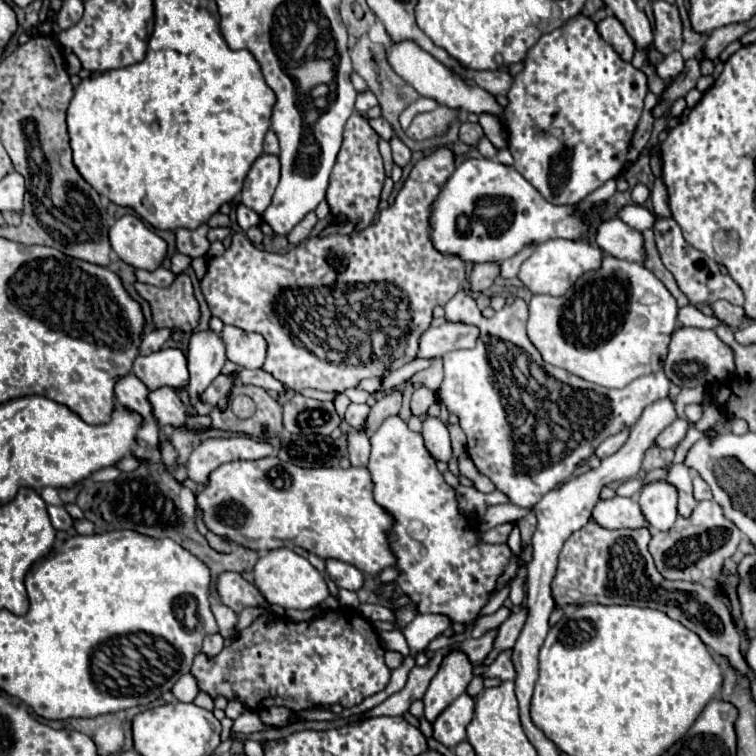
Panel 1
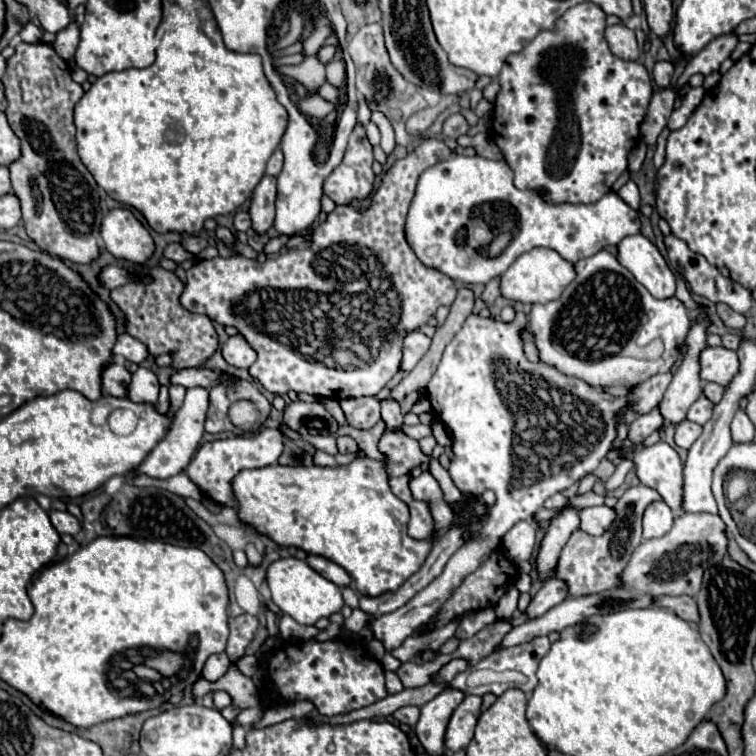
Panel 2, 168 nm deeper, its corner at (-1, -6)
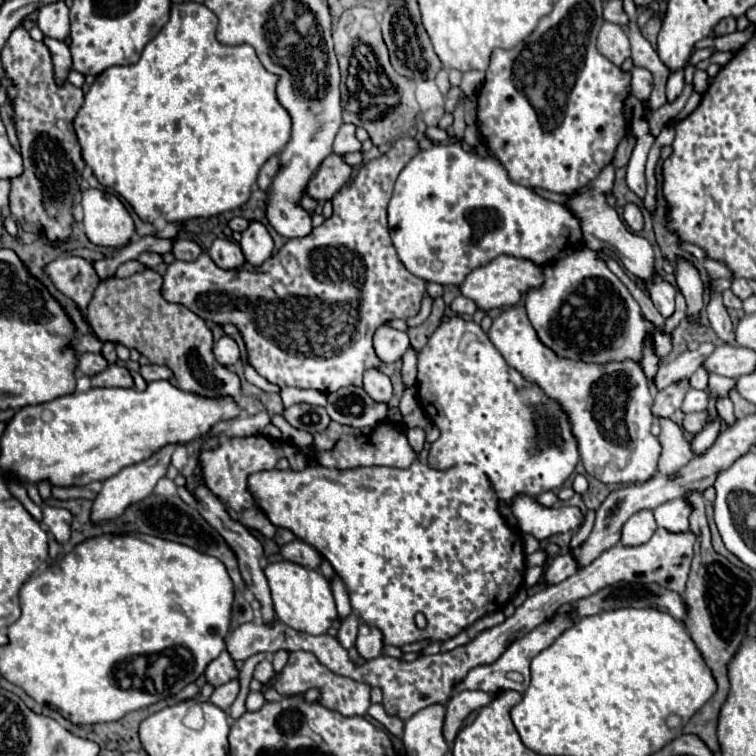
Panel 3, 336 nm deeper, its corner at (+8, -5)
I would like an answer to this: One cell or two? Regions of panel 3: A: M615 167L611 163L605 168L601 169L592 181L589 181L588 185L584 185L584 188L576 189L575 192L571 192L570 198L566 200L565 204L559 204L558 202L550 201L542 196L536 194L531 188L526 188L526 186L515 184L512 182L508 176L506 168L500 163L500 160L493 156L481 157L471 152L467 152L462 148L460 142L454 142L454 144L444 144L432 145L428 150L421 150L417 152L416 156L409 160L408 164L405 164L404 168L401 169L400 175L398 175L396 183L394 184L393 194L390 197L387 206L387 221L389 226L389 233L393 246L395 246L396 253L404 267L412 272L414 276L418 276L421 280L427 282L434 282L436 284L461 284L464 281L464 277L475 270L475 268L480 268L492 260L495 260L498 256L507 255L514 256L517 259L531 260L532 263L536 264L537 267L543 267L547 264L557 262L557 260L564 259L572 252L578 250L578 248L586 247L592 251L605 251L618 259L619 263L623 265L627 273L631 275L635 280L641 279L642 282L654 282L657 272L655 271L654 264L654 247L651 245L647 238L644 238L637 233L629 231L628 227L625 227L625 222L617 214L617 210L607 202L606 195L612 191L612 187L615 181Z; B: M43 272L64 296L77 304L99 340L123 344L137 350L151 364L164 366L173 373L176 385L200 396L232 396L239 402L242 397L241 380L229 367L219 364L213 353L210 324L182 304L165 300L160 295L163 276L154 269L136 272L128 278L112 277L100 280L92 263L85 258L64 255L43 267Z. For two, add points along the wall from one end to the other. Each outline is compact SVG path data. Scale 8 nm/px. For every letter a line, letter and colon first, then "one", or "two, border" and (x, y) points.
A: two, border (564, 204), (579, 224), (583, 246)
B: two, border (100, 280), (91, 297), (83, 313)

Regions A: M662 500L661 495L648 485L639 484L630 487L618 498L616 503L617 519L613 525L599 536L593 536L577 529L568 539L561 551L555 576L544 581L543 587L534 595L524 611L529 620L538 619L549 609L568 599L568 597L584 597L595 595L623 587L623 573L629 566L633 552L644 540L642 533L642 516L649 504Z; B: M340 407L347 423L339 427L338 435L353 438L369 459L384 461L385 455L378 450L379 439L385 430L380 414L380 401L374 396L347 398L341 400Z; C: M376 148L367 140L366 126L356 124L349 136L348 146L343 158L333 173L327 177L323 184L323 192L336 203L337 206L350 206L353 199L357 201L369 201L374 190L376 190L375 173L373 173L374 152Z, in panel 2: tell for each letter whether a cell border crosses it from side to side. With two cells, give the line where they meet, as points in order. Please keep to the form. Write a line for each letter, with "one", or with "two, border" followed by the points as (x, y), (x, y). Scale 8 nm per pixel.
A: two, border (553, 576), (565, 584), (567, 593), (570, 596)
B: two, border (380, 419), (366, 429), (355, 428), (347, 423)
C: one

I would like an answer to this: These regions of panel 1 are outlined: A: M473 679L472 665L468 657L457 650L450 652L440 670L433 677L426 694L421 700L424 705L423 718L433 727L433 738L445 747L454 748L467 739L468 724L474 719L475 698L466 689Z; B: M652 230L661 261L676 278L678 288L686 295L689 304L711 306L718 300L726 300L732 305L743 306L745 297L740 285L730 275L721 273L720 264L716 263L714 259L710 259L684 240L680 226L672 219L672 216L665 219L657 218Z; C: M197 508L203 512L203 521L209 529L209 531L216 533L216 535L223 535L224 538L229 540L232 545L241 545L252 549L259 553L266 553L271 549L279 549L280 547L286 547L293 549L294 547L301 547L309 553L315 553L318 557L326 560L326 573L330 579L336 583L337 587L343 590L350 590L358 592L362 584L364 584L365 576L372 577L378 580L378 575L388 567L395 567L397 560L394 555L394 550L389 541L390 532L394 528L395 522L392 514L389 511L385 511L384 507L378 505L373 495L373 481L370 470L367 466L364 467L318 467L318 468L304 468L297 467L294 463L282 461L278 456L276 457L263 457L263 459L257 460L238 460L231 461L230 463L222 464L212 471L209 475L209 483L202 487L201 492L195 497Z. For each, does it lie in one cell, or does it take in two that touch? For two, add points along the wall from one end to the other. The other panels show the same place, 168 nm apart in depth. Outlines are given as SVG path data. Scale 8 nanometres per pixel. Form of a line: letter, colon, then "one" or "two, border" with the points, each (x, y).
A: two, border (465, 692), (460, 694), (432, 724)
B: one
C: two, border (326, 560), (331, 557), (349, 562), (365, 575)

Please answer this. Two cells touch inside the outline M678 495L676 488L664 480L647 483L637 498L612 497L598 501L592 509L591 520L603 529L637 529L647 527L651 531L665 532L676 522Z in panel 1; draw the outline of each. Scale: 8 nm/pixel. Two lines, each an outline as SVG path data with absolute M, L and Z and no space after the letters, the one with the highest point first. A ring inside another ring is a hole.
M664 480L647 483L636 498L649 530L665 532L672 528L678 514L676 488Z
M612 497L598 501L592 509L591 520L603 529L649 528L636 498Z

